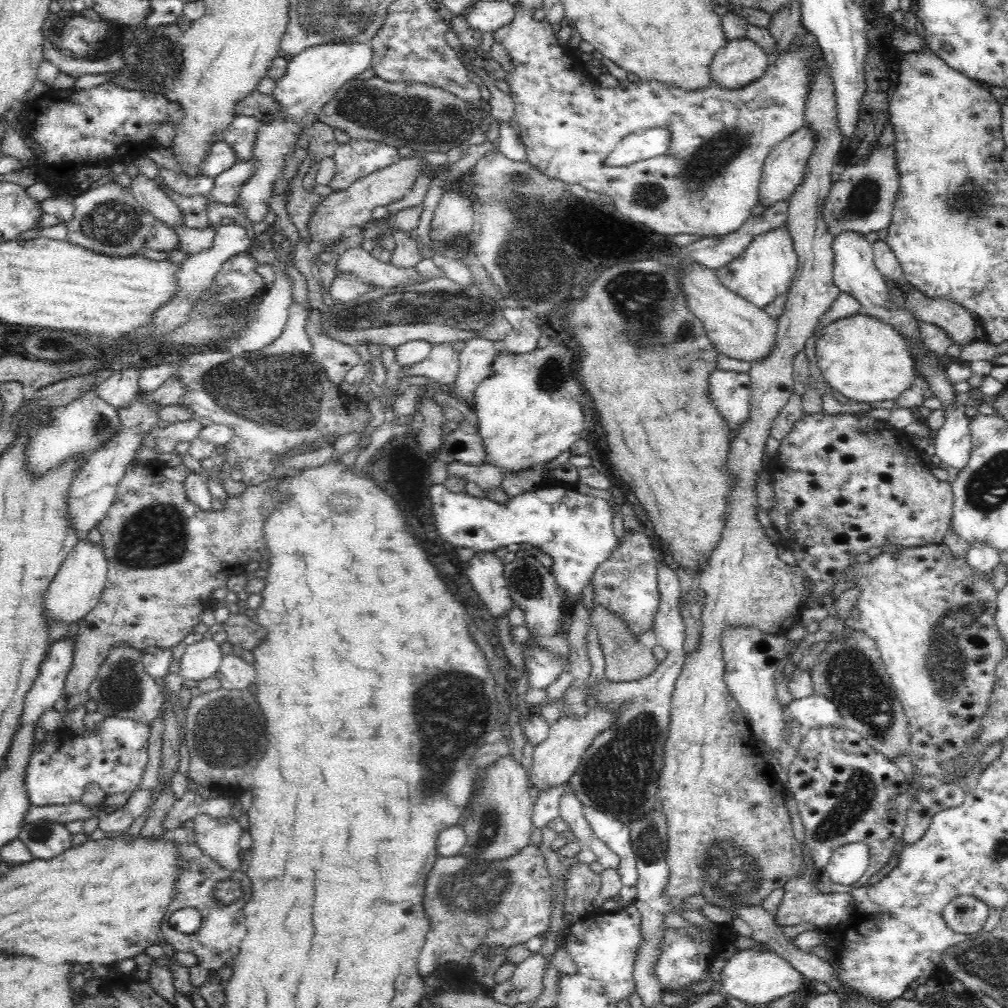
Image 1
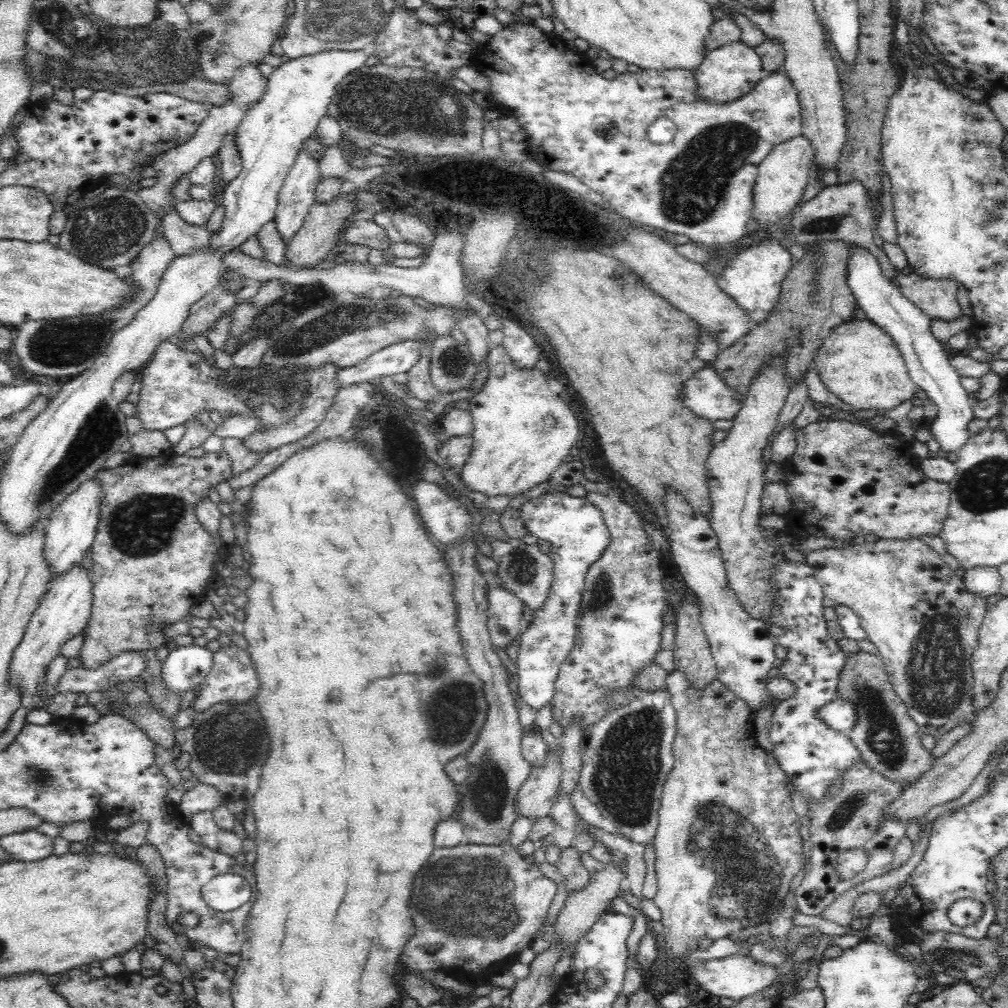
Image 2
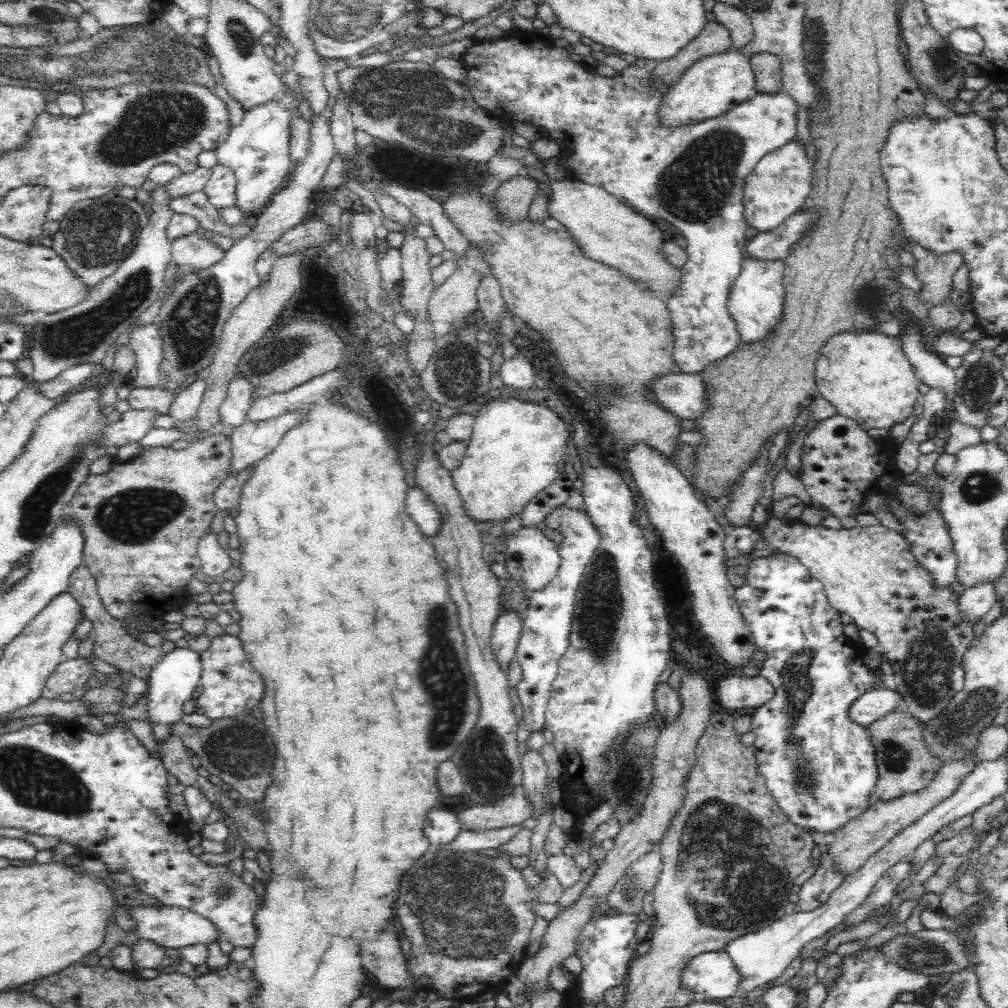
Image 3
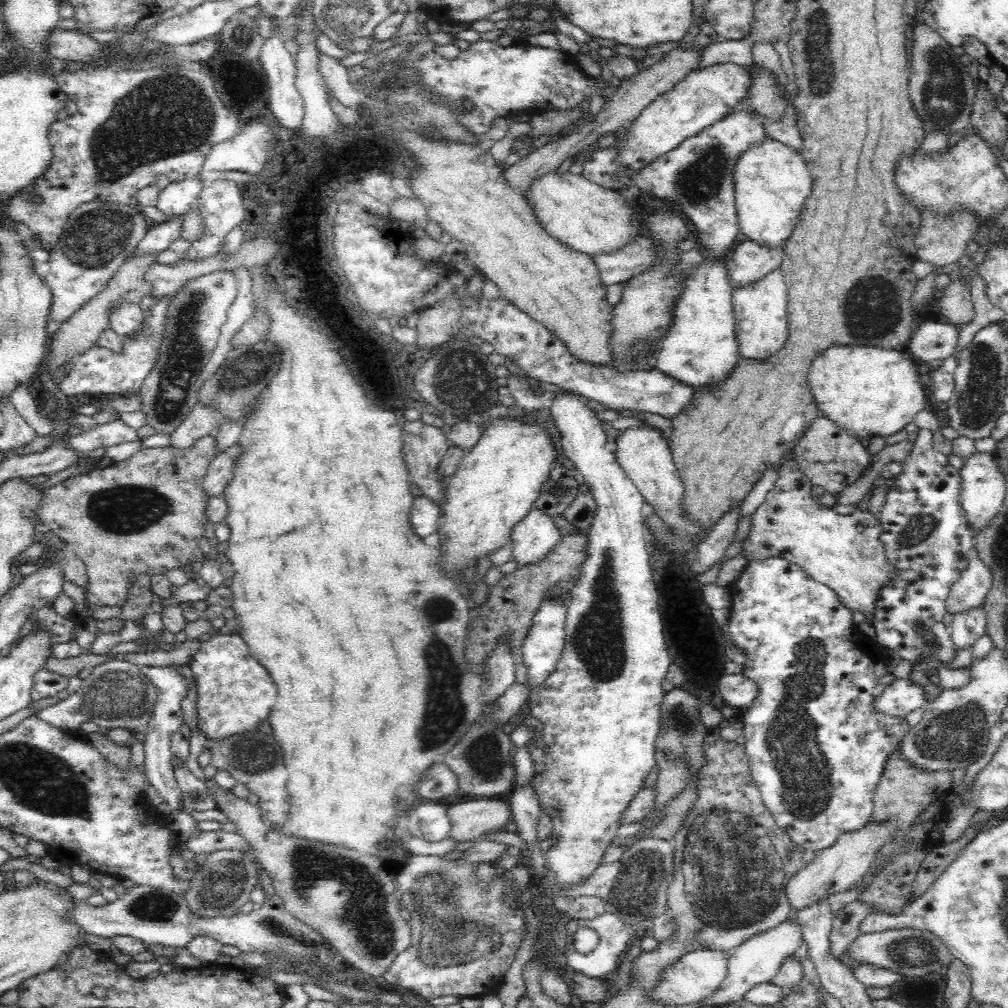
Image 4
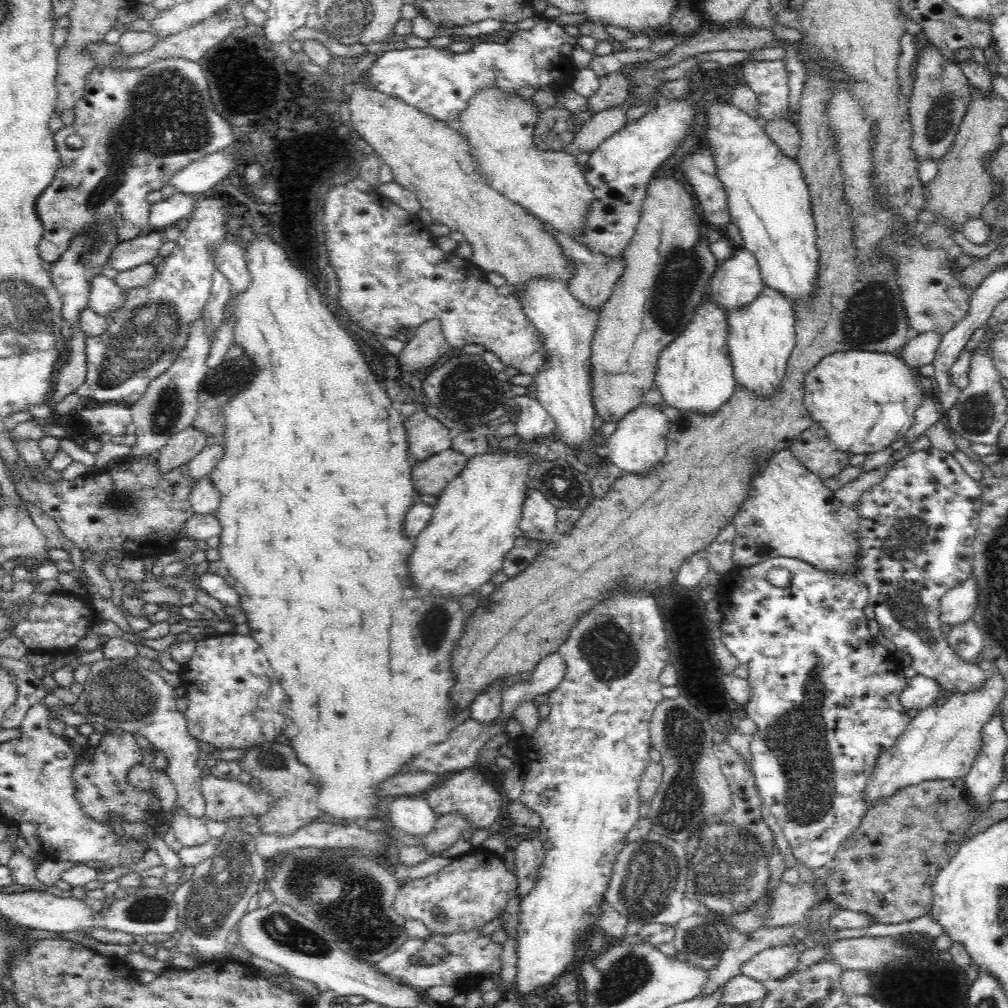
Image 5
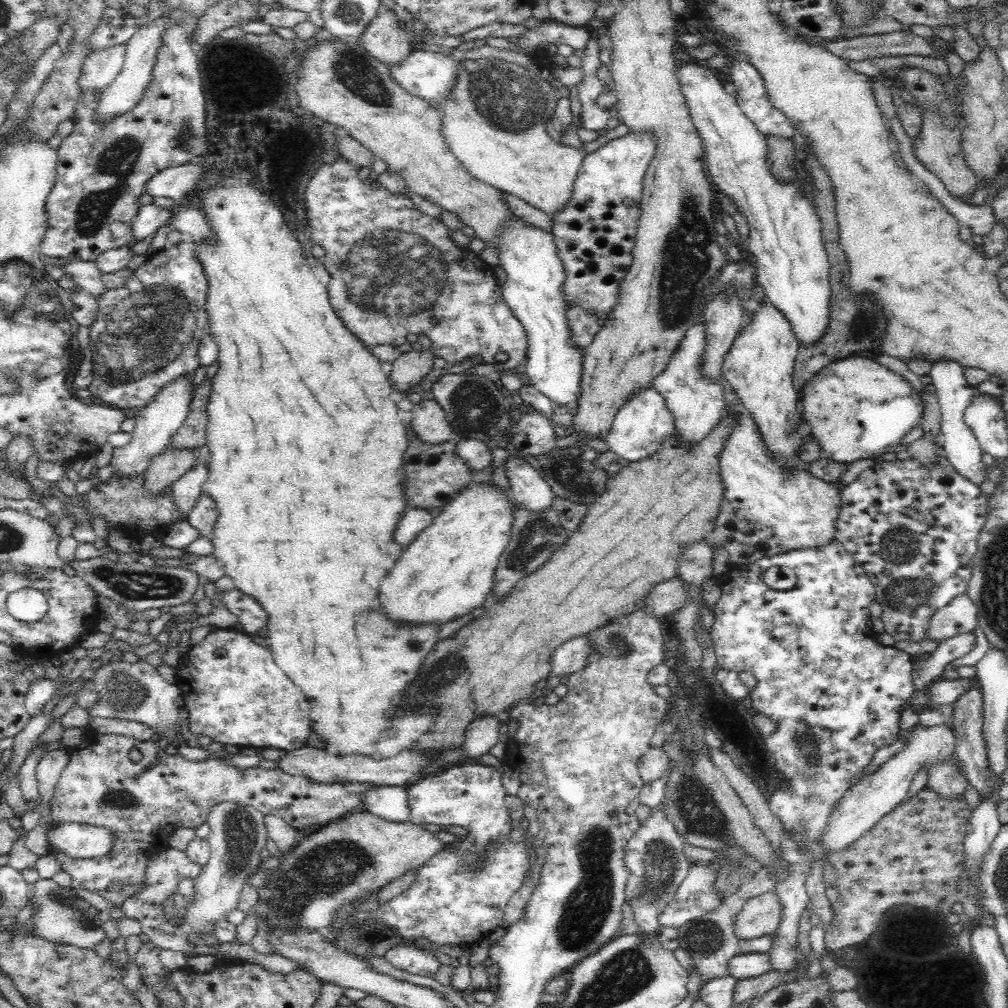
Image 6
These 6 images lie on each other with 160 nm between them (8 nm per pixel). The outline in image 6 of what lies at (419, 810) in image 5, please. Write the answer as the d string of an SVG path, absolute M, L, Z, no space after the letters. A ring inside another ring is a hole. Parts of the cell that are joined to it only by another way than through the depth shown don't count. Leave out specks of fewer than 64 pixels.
M400 786L378 787L366 792L366 796L362 797L361 809L389 822L412 823L408 790Z

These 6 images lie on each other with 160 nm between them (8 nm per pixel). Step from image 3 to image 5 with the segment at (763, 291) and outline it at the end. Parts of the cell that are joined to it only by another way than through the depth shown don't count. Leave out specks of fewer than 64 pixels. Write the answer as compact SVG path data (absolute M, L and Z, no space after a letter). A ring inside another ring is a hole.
M764 285L762 293L750 305L728 314L727 320L727 348L735 381L750 389L756 397L769 397L780 388L797 338L791 300L778 290Z

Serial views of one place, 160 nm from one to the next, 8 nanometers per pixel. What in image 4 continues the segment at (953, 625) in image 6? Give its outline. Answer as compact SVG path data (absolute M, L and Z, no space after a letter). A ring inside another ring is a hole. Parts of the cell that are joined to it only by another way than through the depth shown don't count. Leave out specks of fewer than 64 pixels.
M973 548L969 566L966 566L960 579L951 586L945 602L947 612L956 614L982 605L992 583L991 571L978 557L977 549Z

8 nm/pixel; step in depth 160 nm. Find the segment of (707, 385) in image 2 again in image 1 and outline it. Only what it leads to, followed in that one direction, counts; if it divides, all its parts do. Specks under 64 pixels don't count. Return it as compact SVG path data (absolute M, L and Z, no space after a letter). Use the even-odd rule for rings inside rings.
M716 370L708 378L709 399L727 423L742 424L751 409L751 380L746 372Z

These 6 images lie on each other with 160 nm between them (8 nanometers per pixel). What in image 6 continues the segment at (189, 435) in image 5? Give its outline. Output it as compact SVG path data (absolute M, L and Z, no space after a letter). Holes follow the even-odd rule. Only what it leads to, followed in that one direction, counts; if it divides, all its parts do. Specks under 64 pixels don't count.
M168 448L150 461L143 476L145 487L152 494L161 493L196 465L196 460L197 456L192 449Z

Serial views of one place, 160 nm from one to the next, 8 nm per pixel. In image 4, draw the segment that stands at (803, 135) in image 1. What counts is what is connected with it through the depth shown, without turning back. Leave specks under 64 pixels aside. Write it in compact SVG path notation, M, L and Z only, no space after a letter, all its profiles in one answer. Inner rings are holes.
M763 139L750 150L743 151L733 170L735 182L735 205L741 231L746 238L770 249L783 248L798 222L803 204L810 196L813 177L800 151L788 147L775 139Z

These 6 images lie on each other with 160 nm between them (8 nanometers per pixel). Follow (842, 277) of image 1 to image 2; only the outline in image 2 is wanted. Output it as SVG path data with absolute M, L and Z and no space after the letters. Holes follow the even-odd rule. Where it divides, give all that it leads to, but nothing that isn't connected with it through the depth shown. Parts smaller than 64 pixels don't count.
M853 244L852 256L848 264L848 283L850 290L857 299L857 307L862 309L870 322L882 328L896 343L906 362L909 376L937 406L936 418L933 418L931 435L940 445L940 454L957 452L966 446L971 438L968 424L975 416L973 405L959 376L951 366L951 358L944 352L942 344L932 335L931 318L909 302L900 289L892 284L884 275L872 251Z

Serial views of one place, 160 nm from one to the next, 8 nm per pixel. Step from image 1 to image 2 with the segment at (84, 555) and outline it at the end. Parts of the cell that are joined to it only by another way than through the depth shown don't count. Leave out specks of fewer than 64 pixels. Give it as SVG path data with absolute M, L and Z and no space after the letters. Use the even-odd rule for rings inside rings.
M80 564L56 577L30 617L23 639L14 651L7 676L7 684L23 695L41 694L45 688L46 670L51 661L58 657L60 646L85 629L93 605L91 570Z

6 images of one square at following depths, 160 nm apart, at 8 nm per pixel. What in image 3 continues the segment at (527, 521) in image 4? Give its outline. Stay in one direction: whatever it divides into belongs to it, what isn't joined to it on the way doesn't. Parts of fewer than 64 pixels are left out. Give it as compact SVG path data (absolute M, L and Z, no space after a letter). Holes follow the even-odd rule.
M522 527L512 533L507 540L507 547L503 554L503 564L508 575L511 579L521 580L529 594L542 590L550 583L557 576L561 562L561 555L558 554L557 544L550 541L536 527Z

